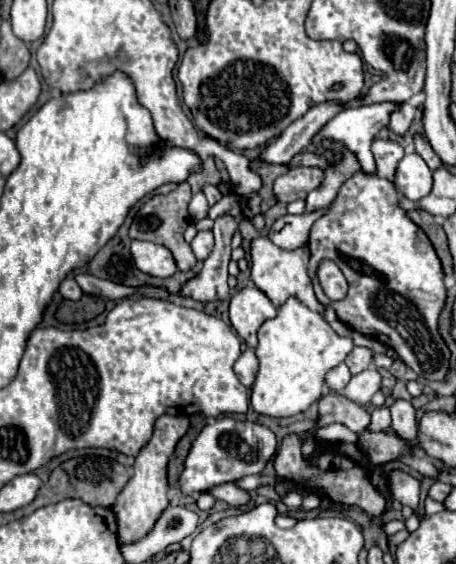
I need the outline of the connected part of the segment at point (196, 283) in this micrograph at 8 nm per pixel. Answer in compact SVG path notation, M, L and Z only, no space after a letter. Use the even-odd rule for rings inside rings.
M219 216L213 226L215 234L215 246L209 258L203 262L203 268L197 276L189 278L181 290L179 296L189 296L197 302L215 302L229 298L229 260L231 260L231 236L237 230L237 222L233 216Z

